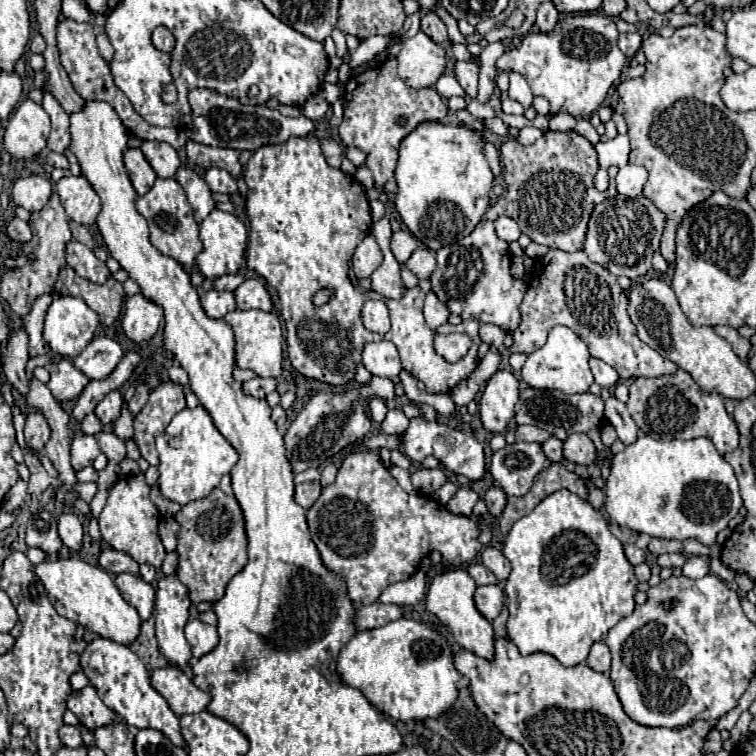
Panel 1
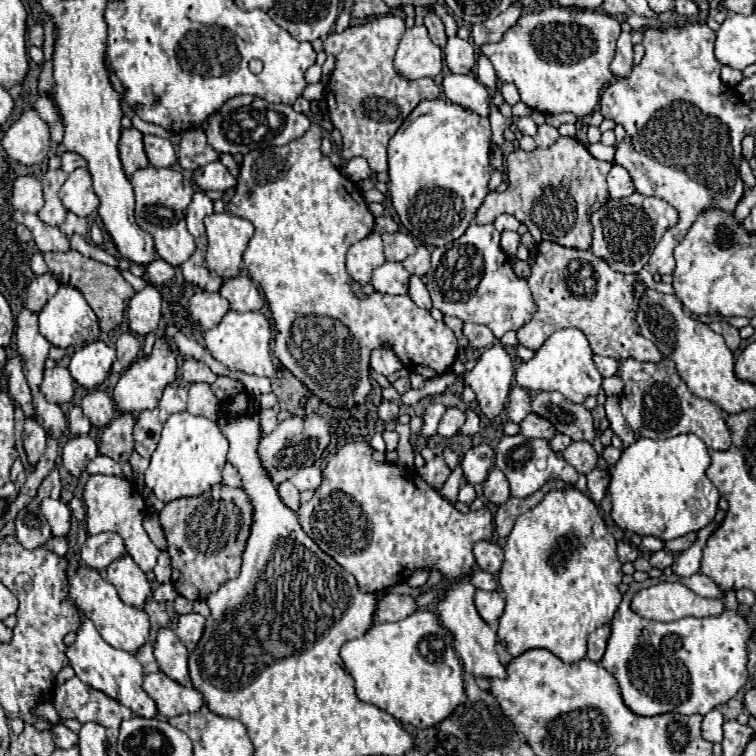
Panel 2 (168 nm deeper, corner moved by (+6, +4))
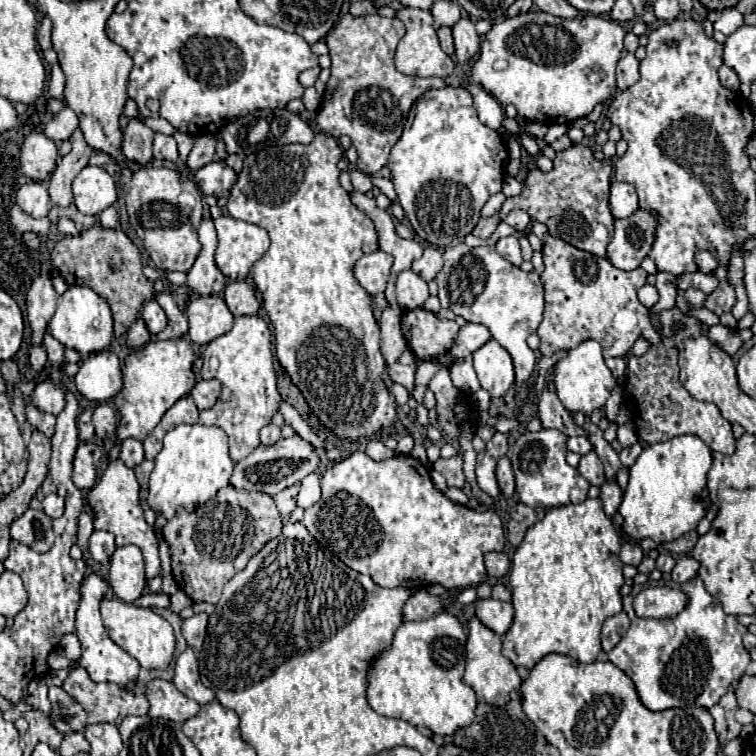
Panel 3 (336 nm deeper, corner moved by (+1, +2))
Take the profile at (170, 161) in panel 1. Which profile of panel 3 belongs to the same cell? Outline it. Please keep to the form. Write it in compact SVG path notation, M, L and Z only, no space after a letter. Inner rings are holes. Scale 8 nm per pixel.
M155 134L153 158L155 160L171 160L171 162L177 162L179 154L177 154L177 142L175 142L175 138L173 136L165 136L165 134Z

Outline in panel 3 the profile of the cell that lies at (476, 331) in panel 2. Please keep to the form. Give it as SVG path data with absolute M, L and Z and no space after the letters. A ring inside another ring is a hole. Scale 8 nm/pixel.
M467 322L459 330L459 336L457 336L455 346L451 350L451 356L453 356L453 360L467 360L467 358L471 358L471 354L475 350L479 350L489 340L491 340L491 334L489 334L489 330L485 326Z

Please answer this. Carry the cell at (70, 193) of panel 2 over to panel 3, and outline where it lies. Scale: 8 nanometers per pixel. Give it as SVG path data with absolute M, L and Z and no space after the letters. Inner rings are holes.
M85 166L73 180L73 202L83 214L99 214L117 200L113 176L99 166Z

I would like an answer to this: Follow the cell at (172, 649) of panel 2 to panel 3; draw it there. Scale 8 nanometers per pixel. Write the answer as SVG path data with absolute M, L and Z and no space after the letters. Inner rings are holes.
M187 646L175 660L175 678L173 684L177 686L179 692L183 692L187 698L197 700L199 704L209 704L215 700L213 690L205 688L199 680L199 670L197 670L197 658L193 650Z

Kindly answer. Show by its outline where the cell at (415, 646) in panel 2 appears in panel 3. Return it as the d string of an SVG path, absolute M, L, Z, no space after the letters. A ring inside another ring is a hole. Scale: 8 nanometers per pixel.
M447 612L419 622L403 622L391 646L377 654L367 668L369 706L381 716L399 718L441 736L469 726L475 718L477 698L473 688L463 684L465 640L463 624Z

